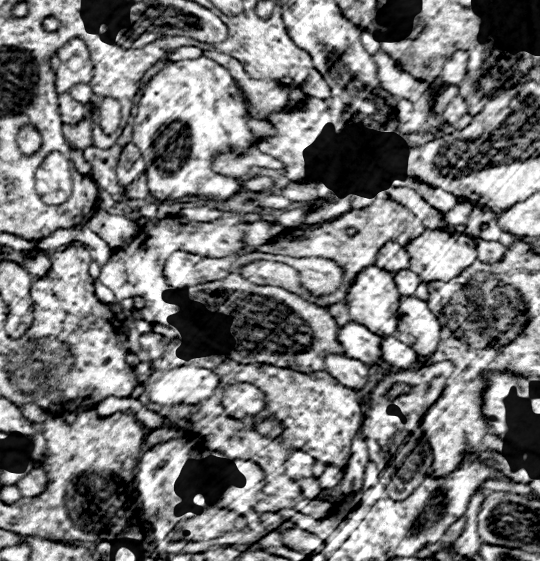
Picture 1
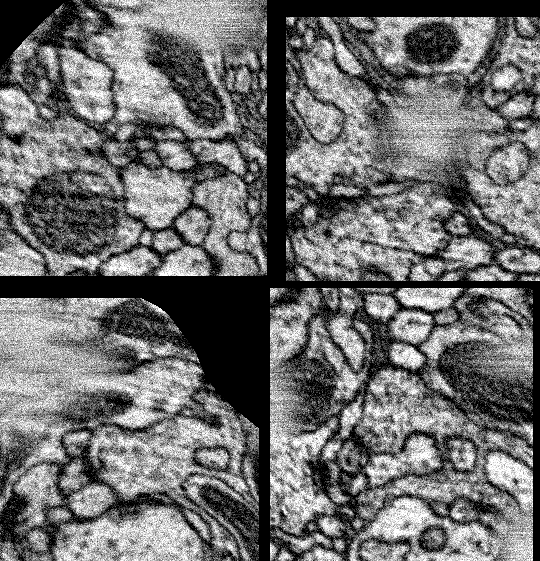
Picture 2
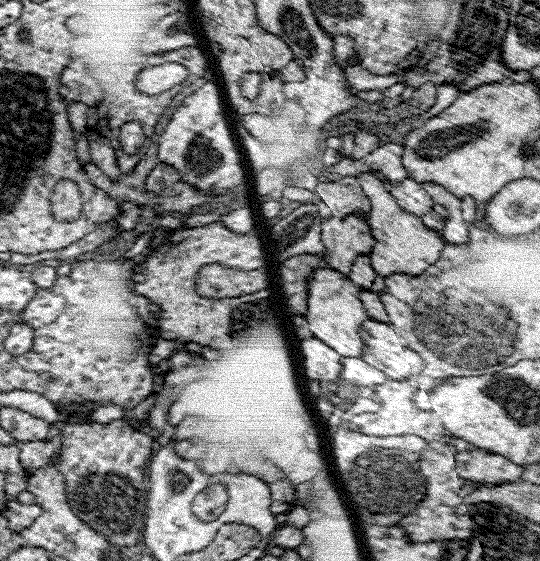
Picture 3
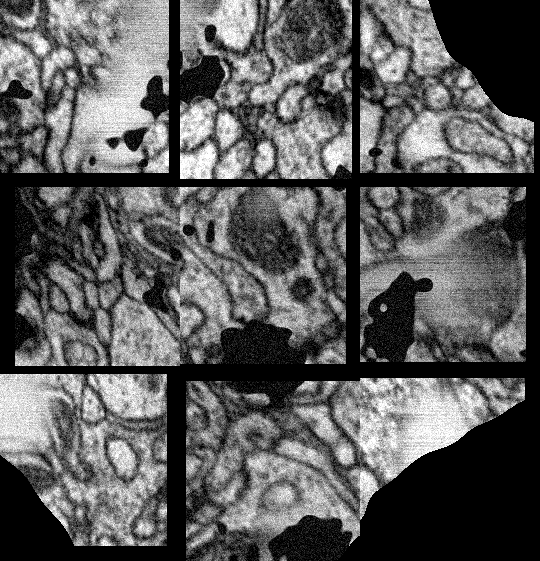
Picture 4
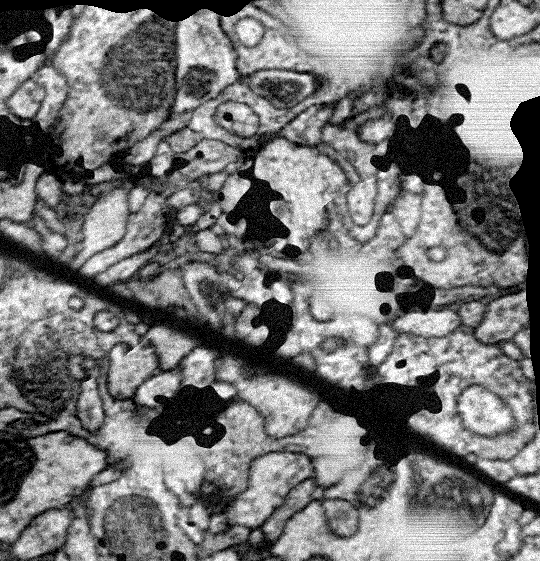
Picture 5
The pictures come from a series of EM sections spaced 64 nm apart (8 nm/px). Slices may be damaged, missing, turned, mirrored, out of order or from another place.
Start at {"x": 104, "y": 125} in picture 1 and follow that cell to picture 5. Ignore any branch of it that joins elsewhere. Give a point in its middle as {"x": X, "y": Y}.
{"x": 360, "y": 196}

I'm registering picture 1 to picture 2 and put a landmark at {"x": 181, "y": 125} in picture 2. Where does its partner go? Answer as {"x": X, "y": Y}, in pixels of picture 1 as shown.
{"x": 462, "y": 188}

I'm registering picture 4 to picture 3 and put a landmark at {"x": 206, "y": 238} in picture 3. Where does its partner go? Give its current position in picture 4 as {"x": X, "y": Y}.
{"x": 209, "y": 336}

